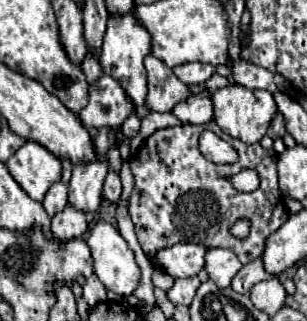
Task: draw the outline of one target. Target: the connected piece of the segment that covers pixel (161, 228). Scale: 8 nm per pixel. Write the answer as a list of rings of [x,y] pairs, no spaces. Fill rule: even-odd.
[[[207,122],[203,126],[181,124],[181,126],[161,128],[161,130],[153,132],[143,142],[141,150],[135,156],[131,156],[129,168],[131,168],[131,174],[135,178],[135,186],[133,186],[133,192],[129,196],[127,210],[129,210],[129,216],[135,224],[139,244],[141,244],[141,248],[147,256],[153,256],[159,250],[165,250],[167,246],[175,246],[179,242],[209,242],[209,246],[231,248],[239,256],[239,260],[243,264],[247,264],[247,262],[255,260],[263,254],[263,246],[265,246],[267,238],[275,230],[279,230],[279,226],[283,226],[283,222],[287,222],[287,218],[289,218],[285,204],[283,204],[283,196],[281,196],[279,186],[277,186],[277,170],[275,170],[277,168],[277,154],[275,154],[275,150],[273,148],[265,150],[265,148],[261,148],[261,144],[245,144],[237,138],[231,138],[225,132],[221,132],[215,122]],[[205,130],[211,130],[217,136],[221,136],[225,142],[229,142],[239,154],[237,162],[221,166],[221,164],[213,164],[211,160],[207,160],[199,150],[199,134],[205,132]],[[245,168],[257,170],[257,174],[259,174],[261,184],[253,192],[239,192],[239,190],[233,188],[233,184],[229,180],[221,178],[221,174],[231,176],[231,174],[237,174]],[[237,218],[249,218],[251,220],[251,234],[245,240],[237,240],[229,234],[229,228],[233,226],[233,222]]]

